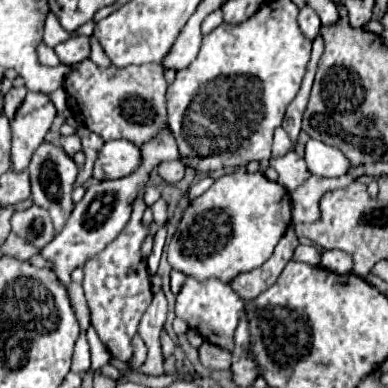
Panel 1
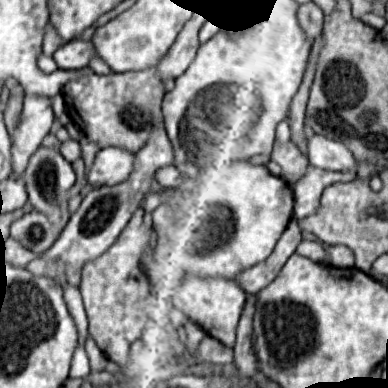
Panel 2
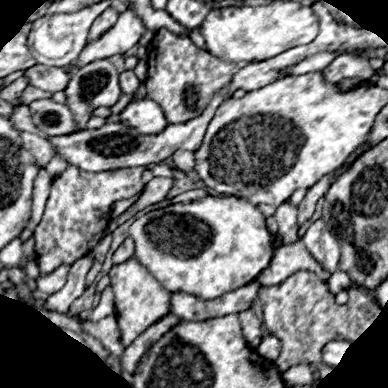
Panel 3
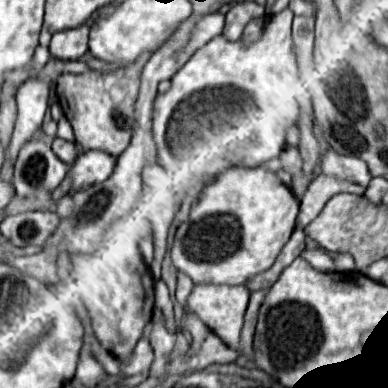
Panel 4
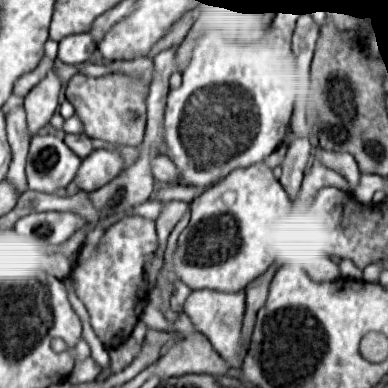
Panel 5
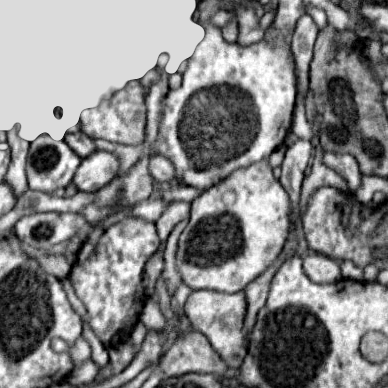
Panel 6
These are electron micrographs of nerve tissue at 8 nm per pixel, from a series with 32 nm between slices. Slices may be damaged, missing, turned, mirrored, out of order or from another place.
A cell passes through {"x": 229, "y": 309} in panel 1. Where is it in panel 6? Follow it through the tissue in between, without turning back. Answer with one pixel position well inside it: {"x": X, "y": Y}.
{"x": 221, "y": 317}

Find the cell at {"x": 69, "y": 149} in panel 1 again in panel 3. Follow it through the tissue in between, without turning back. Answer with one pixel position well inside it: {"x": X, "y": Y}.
{"x": 129, "y": 83}

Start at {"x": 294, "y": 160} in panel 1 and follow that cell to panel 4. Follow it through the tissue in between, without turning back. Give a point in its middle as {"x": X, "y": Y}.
{"x": 292, "y": 164}

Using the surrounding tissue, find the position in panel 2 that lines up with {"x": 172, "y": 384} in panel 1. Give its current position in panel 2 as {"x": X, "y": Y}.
{"x": 172, "y": 378}

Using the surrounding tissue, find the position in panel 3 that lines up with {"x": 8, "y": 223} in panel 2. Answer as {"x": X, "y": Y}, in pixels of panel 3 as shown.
{"x": 35, "y": 96}

